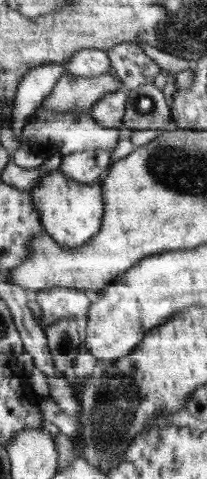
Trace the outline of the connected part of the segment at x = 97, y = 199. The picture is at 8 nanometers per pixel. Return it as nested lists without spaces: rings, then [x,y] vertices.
[[[61,168],[47,170],[35,188],[29,190],[33,194],[33,202],[41,212],[43,228],[49,236],[53,236],[59,244],[77,248],[91,242],[97,234],[101,234],[101,220],[105,214],[105,192],[103,182],[99,184],[83,184],[69,178]]]

